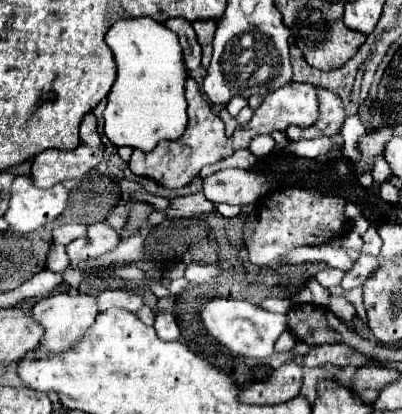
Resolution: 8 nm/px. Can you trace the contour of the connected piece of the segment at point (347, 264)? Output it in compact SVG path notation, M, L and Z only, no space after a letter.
M322 244L319 246L303 246L292 250L287 257L284 258L285 264L295 265L303 262L326 262L328 266L336 266L340 270L348 270L352 268L354 260L350 260L344 252L344 248L334 248L330 244Z

